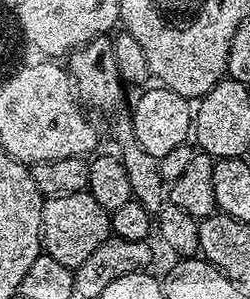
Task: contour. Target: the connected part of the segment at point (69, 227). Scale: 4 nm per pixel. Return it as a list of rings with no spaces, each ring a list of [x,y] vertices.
[[[87,191],[74,195],[50,197],[44,202],[42,219],[40,220],[40,240],[43,252],[50,255],[50,259],[62,263],[62,267],[70,267],[75,271],[87,257],[109,237],[112,231],[112,218],[109,210],[94,199],[94,195]]]

